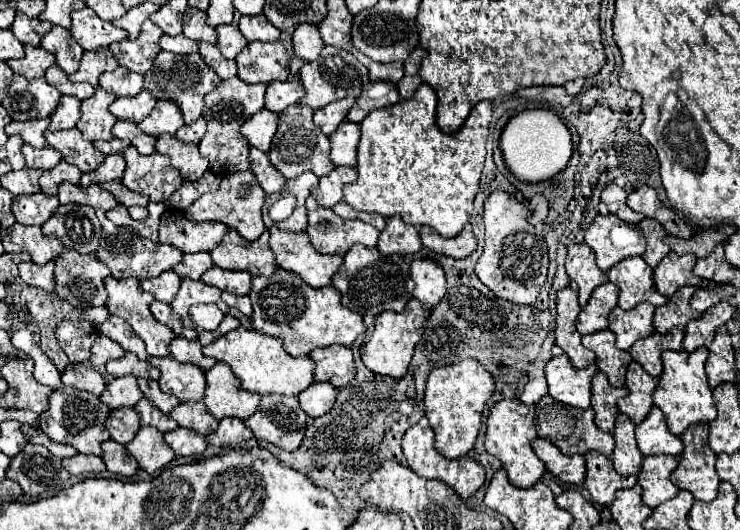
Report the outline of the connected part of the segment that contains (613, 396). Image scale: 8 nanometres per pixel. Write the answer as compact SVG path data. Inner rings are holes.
M601 371L593 377L591 383L593 383L593 387L591 387L591 391L593 391L591 393L591 409L595 411L595 425L599 429L611 433L613 423L615 423L615 415L619 413L617 401L627 395L627 389L625 387L621 387L621 389L613 387L607 381L605 373L601 373Z

